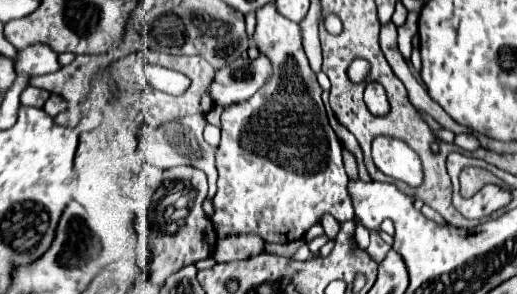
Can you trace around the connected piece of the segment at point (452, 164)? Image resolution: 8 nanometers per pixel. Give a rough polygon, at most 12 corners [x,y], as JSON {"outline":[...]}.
{"outline":[[449,154],[447,170],[453,182],[465,166],[489,168],[485,160]]}

